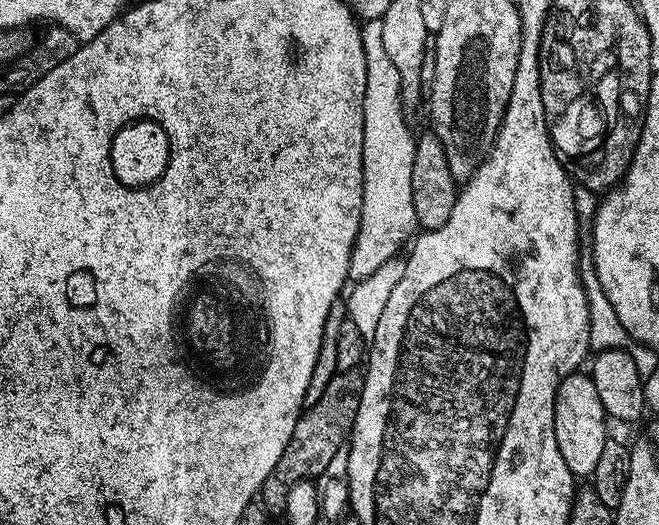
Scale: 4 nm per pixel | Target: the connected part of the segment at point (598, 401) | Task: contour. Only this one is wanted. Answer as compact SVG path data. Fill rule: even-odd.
M577 370L561 379L560 388L556 392L554 406L554 434L558 442L558 450L572 471L573 477L589 477L598 466L598 458L602 454L604 441L609 439L609 421L606 419L602 399L591 375Z

